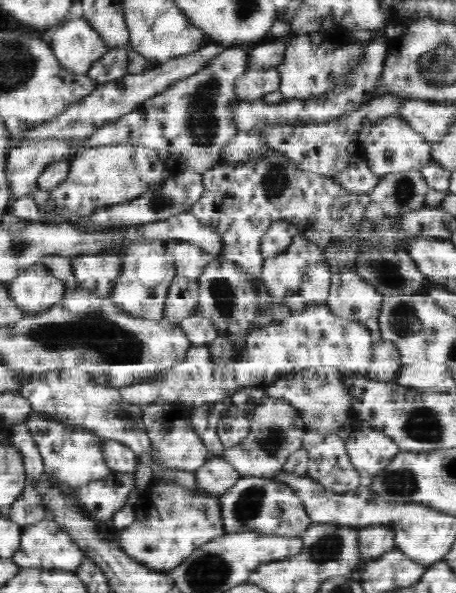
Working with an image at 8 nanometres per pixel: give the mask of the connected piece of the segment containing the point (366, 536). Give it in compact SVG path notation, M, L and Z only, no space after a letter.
M384 524L359 528L358 542L361 560L376 559L396 547L394 531Z

